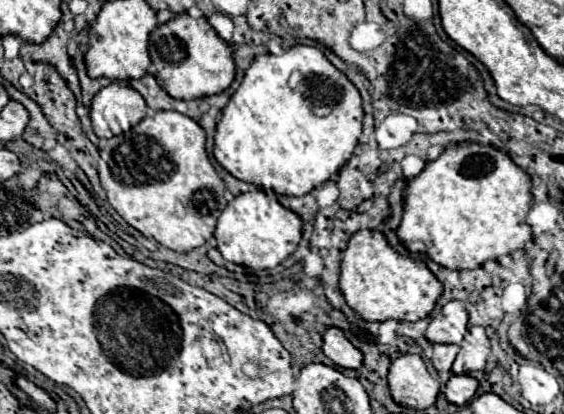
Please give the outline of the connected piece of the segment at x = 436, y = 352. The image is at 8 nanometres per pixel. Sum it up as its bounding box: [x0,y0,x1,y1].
[431,344,459,372]

